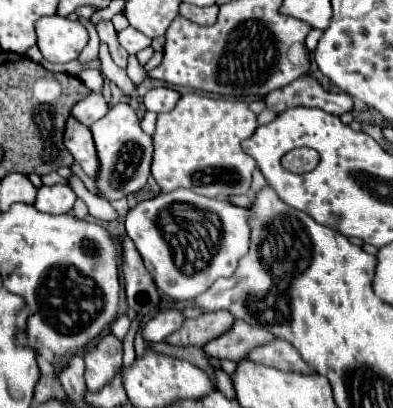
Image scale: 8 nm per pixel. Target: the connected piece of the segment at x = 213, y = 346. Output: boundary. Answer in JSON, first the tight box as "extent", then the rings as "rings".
{"extent":[202,321,274,363],"rings":[[[236,321],[230,331],[212,339],[210,343],[206,343],[202,347],[202,351],[214,359],[230,359],[230,361],[238,363],[244,359],[246,351],[250,351],[252,347],[270,343],[272,339],[274,337],[270,335],[270,331],[264,331],[260,327],[252,327],[248,323]]]}

